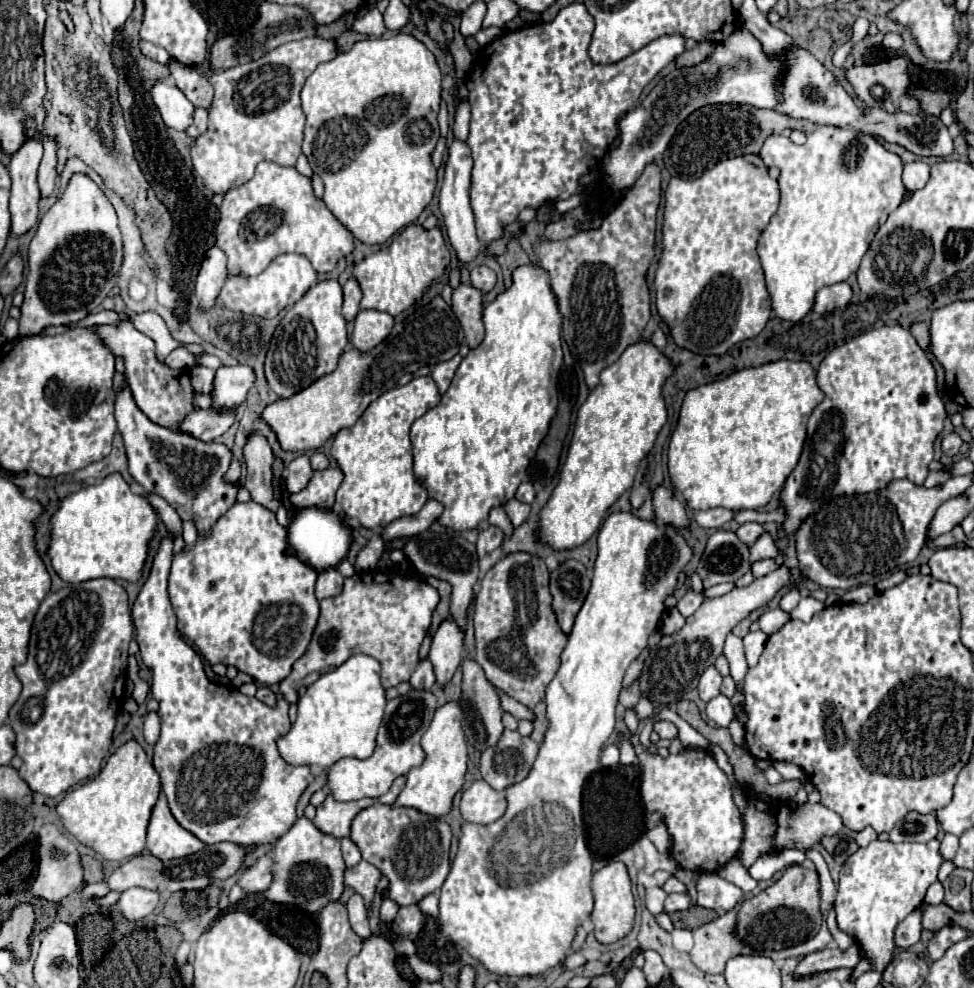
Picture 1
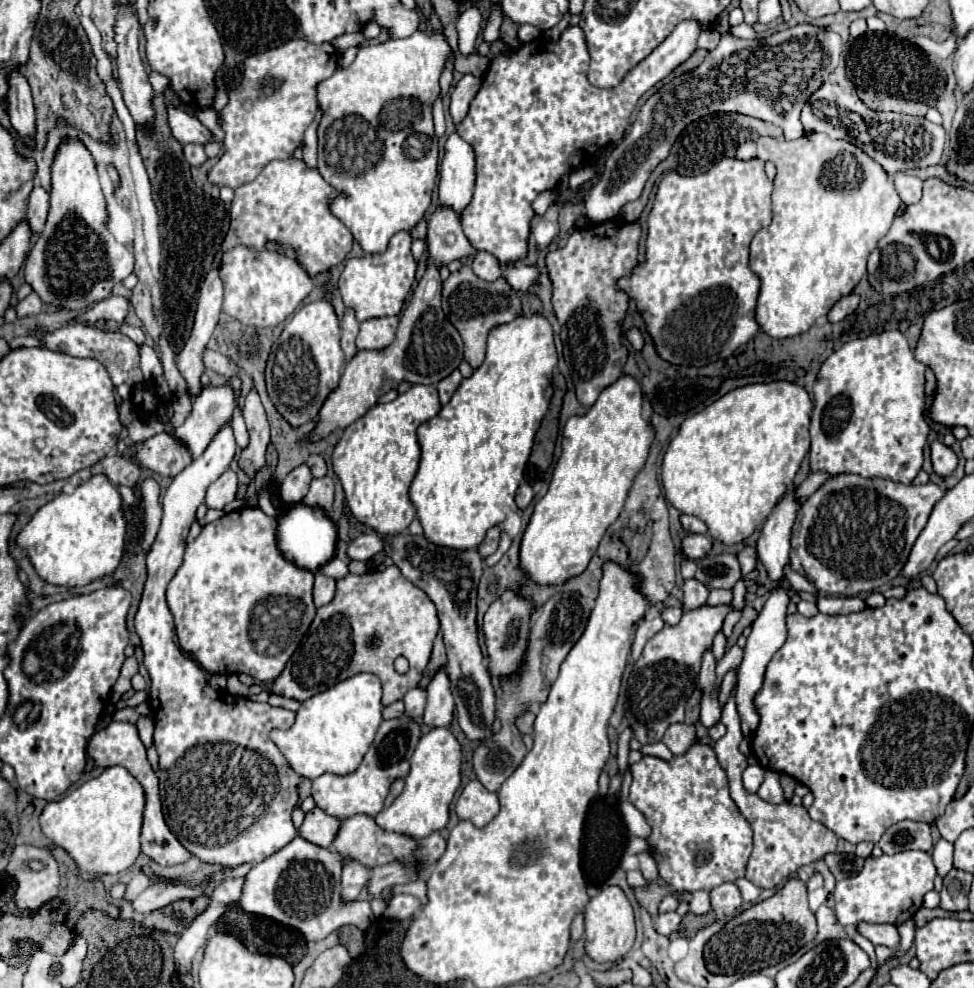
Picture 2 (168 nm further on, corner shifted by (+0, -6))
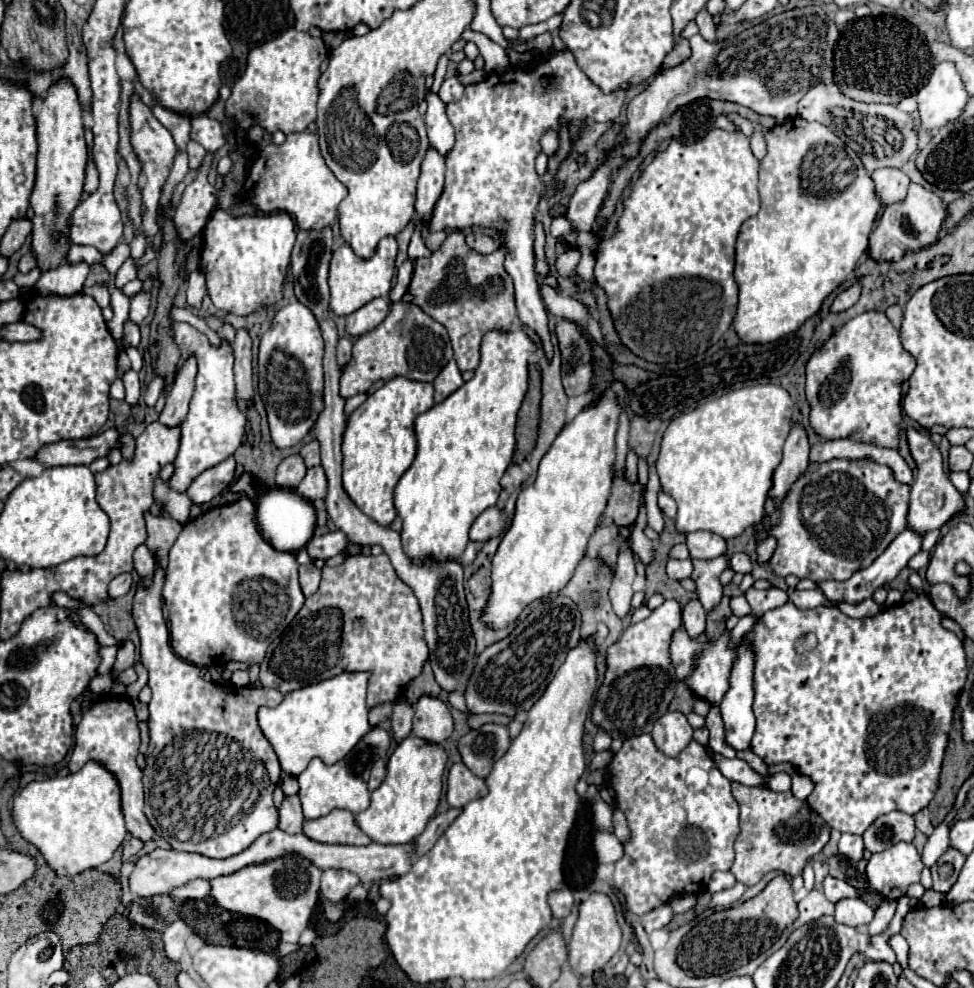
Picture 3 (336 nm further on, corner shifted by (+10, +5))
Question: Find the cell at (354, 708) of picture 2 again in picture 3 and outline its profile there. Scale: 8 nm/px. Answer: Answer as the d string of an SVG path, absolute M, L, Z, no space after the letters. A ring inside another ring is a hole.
M340 673L288 693L278 707L258 709L258 725L288 775L300 775L314 757L320 757L326 765L338 763L370 731L366 681L368 673Z

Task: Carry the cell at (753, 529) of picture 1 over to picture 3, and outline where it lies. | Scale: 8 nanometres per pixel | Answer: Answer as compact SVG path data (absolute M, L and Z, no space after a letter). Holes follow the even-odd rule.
M734 553L732 557L730 557L730 565L732 565L732 569L736 571L736 573L750 573L752 571L752 561L748 559L748 555L744 555L744 553Z

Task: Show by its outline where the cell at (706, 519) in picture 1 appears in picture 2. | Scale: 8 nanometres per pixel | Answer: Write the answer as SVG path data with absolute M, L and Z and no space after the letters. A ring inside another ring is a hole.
M682 514L682 516L680 516L680 522L682 522L682 528L684 528L686 532L708 534L708 526L706 526L700 518L696 518L696 516L686 516L686 514Z

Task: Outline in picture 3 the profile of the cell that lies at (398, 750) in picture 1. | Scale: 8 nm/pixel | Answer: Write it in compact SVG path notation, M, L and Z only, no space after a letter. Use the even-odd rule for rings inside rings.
M376 727L368 735L360 739L360 743L338 763L334 765L324 765L320 759L312 759L310 765L296 777L300 783L300 803L302 803L302 813L304 819L318 819L328 815L332 809L346 809L352 813L360 813L368 807L370 803L370 793L368 793L368 777L370 777L370 767L376 759L386 757L386 751L392 743L392 737L388 731Z

